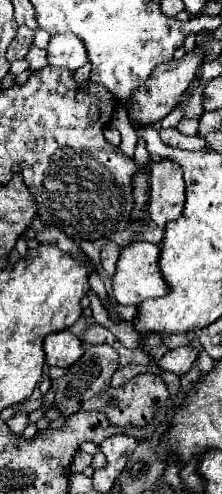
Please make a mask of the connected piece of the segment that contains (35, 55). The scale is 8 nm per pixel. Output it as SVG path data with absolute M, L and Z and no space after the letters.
M35 45L29 47L29 51L27 51L27 55L25 55L25 61L29 63L31 69L41 69L41 67L49 65L49 63L47 63L47 53L45 53L45 49L39 49L39 47L35 47Z

